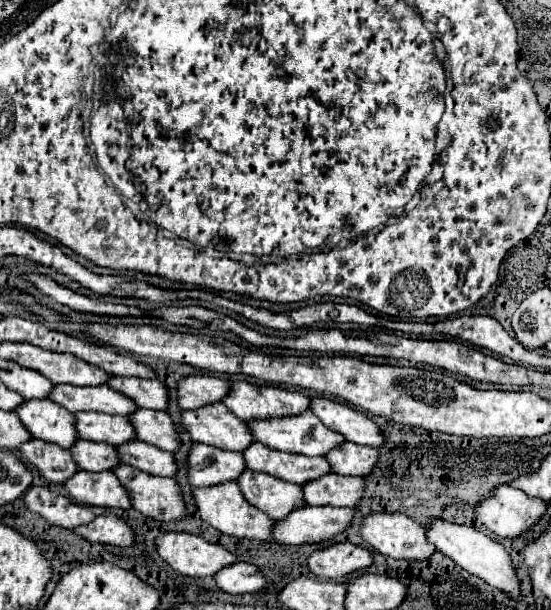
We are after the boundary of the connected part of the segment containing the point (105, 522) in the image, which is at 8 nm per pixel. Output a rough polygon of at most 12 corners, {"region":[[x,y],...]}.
{"region":[[116,515],[74,529],[92,543],[134,545],[134,531]]}

